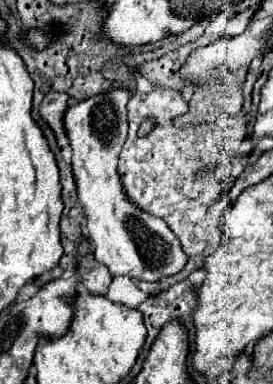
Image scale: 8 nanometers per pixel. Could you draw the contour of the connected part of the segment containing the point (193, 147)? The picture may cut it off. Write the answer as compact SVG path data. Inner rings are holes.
M154 87L150 93L136 91L128 101L128 139L120 151L118 175L132 203L136 201L136 207L164 219L178 235L182 251L188 257L196 257L204 253L210 237L216 249L222 245L218 235L206 229L206 215L234 185L232 163L238 161L246 169L250 153L242 151L242 143L248 137L244 115L222 115L214 123L174 127L172 119L184 113L188 113L188 101L174 89ZM146 117L154 117L158 125L150 135L138 137L136 131Z

